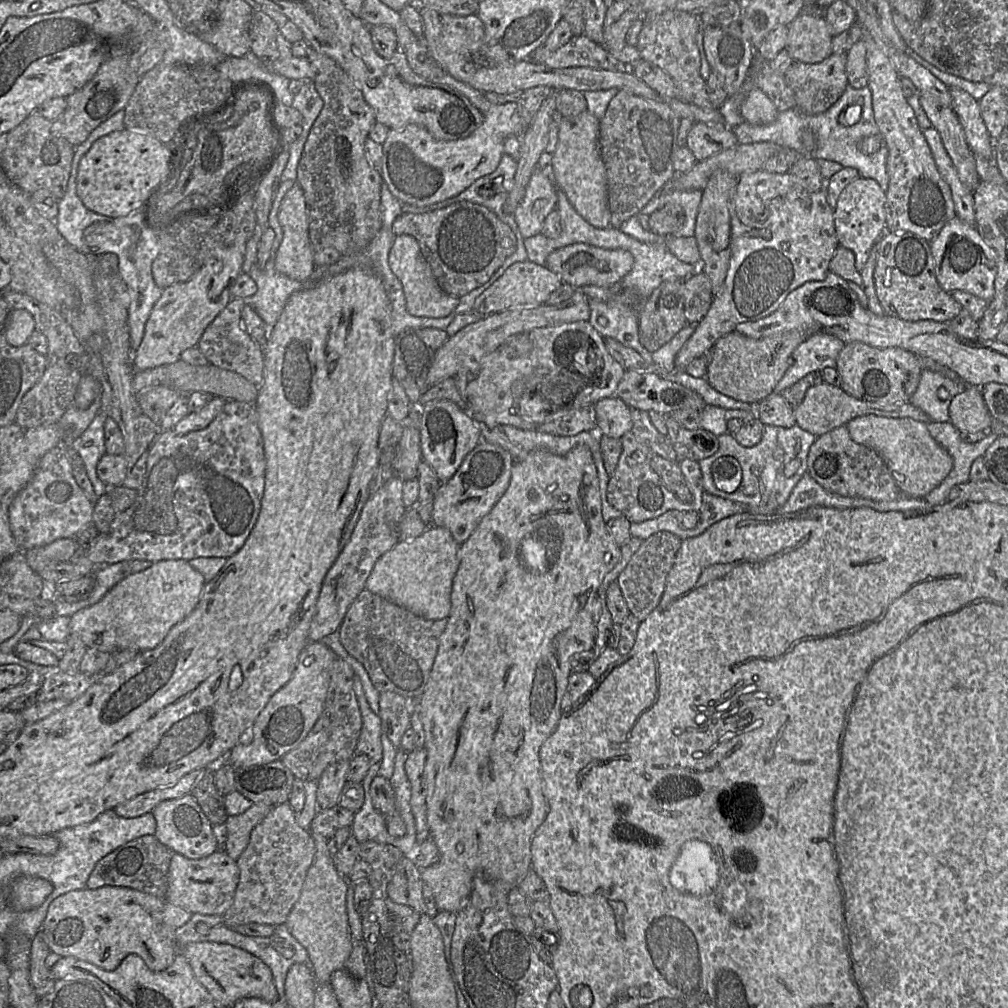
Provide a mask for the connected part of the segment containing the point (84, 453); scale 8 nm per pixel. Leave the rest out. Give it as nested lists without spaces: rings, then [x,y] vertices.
[[[100,412],[88,428],[71,442],[71,448],[82,458],[94,493],[99,497],[109,491],[109,488],[99,479],[96,471],[98,462],[106,454],[104,437],[106,419],[106,414]]]

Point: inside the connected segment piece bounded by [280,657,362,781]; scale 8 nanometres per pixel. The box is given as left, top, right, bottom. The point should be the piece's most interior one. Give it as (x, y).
(334, 736)

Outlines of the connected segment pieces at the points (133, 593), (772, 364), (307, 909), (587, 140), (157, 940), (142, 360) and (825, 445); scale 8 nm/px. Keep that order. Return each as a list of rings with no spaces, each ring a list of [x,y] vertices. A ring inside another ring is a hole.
[[[184,559],[163,560],[127,576],[114,585],[103,598],[70,617],[70,634],[77,635],[87,648],[109,654],[131,649],[138,652],[156,648],[170,629],[196,607],[206,581]]]
[[[791,330],[754,339],[732,331],[718,339],[707,352],[705,378],[718,392],[738,401],[757,404],[774,393],[777,383],[789,367],[794,350],[809,335]]]
[[[314,835],[316,844],[314,861],[307,872],[300,897],[293,906],[285,925],[307,950],[309,965],[317,983],[330,985],[331,975],[345,968],[353,948],[353,941],[347,913],[347,893],[350,882],[338,873],[333,855],[328,851],[328,839],[330,838]]]
[[[587,110],[562,118],[557,146],[552,153],[552,167],[556,188],[564,191],[577,213],[591,225],[607,228],[612,226],[612,218],[608,207],[606,171],[598,144],[599,123],[600,119]]]
[[[105,886],[70,891],[51,902],[40,931],[44,934],[51,953],[60,957],[75,957],[103,970],[113,971],[126,956],[135,954],[144,960],[150,970],[160,972],[171,966],[179,954],[175,929],[163,919],[166,903],[169,902],[165,899],[126,887]]]
[[[246,244],[215,250],[189,280],[163,289],[146,321],[143,338],[132,353],[134,370],[143,371],[172,364],[180,359],[184,351],[197,346],[206,328],[232,299],[231,286],[242,273],[245,250]]]
[[[846,425],[816,438],[808,452],[807,474],[827,491],[845,497],[893,500],[902,493],[884,459],[875,450],[856,443]]]

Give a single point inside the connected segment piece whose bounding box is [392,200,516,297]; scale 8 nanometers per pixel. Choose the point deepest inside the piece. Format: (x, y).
(465, 243)

